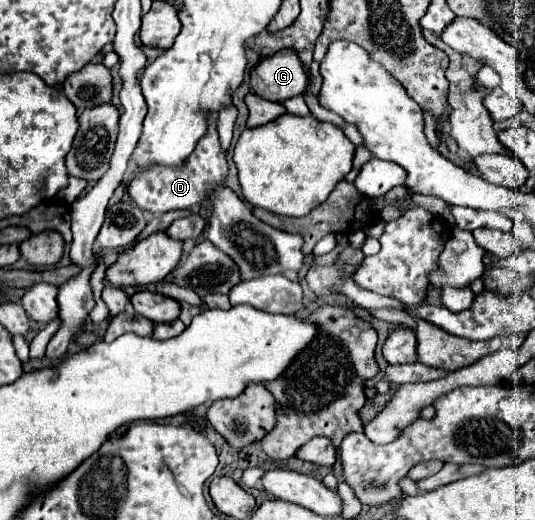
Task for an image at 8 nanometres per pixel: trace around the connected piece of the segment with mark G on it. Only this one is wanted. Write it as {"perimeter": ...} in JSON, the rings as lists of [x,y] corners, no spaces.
{"perimeter":[[[281,49],[251,69],[251,89],[267,101],[283,103],[303,95],[307,85],[309,75],[305,63],[293,49]]]}

